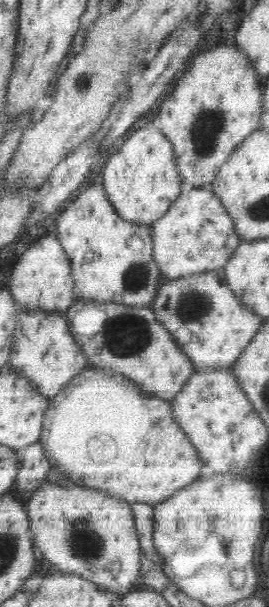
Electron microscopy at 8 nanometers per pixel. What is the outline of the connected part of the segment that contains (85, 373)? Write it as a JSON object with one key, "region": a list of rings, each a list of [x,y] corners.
{"region":[[[88,366],[86,369],[81,370],[71,381],[49,399],[49,411],[44,413],[44,421],[42,425],[41,443],[47,451],[47,455],[55,461],[57,467],[61,467],[61,471],[66,475],[65,484],[70,486],[78,485],[79,487],[87,487],[89,489],[96,489],[101,491],[104,495],[111,495],[126,501],[129,504],[145,503],[154,505],[156,503],[165,501],[171,497],[178,489],[193,483],[197,478],[204,476],[204,465],[200,462],[195,448],[192,447],[191,442],[187,436],[181,432],[181,428],[175,424],[169,401],[159,399],[152,394],[141,391],[138,387],[123,375],[113,373],[112,370],[105,370],[103,368],[95,368]]]}

